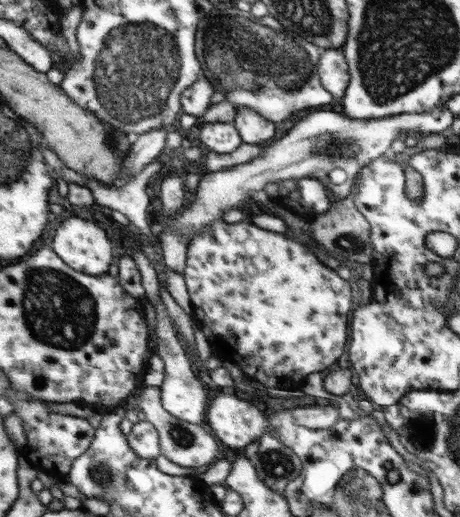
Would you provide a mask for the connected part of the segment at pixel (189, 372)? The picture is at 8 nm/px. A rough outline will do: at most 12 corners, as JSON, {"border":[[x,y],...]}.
{"border":[[161,298],[158,355],[163,406],[179,420],[207,422],[205,384],[193,372]]}

